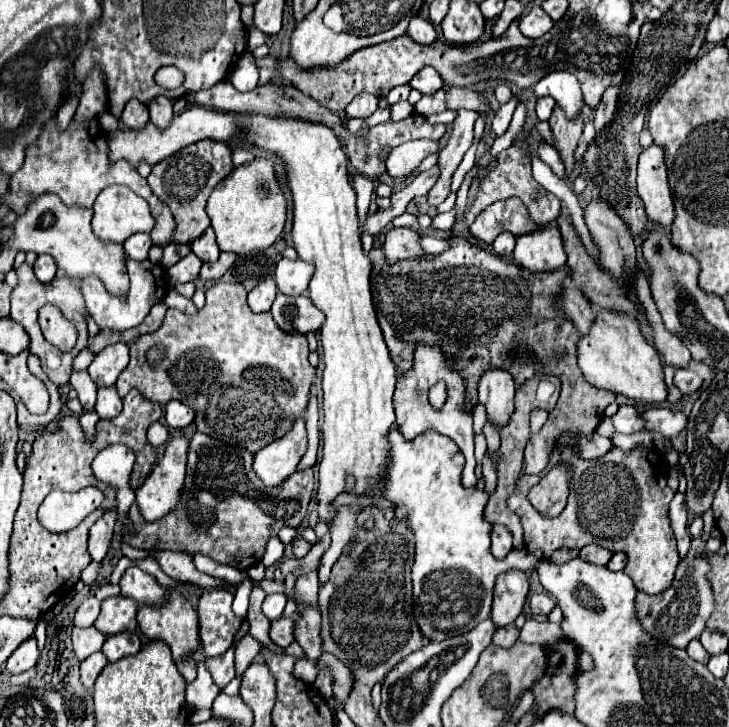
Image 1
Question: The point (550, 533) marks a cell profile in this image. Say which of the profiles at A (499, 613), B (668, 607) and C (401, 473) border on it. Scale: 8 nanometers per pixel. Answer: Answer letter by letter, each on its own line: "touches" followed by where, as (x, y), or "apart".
A: apart
B: touches (666, 587)
C: touches (531, 553)

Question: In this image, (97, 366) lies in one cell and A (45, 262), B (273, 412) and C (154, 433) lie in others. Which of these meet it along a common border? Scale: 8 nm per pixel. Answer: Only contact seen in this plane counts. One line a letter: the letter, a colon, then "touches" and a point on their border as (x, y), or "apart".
A: apart
B: touches (125, 366)
C: apart

